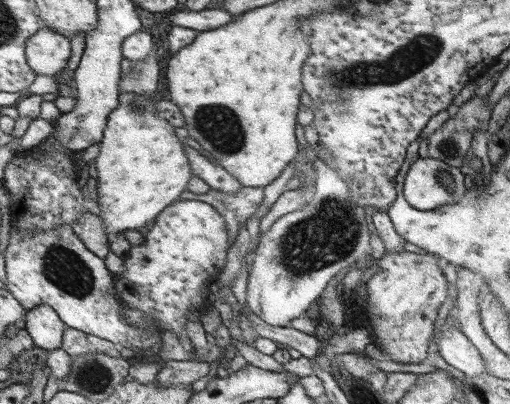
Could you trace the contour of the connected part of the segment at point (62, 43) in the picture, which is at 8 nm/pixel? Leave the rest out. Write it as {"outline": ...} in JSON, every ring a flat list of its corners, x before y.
{"outline":[[48,25,29,41,27,53,30,65,39,75,58,75,68,70,72,59,72,41]]}

